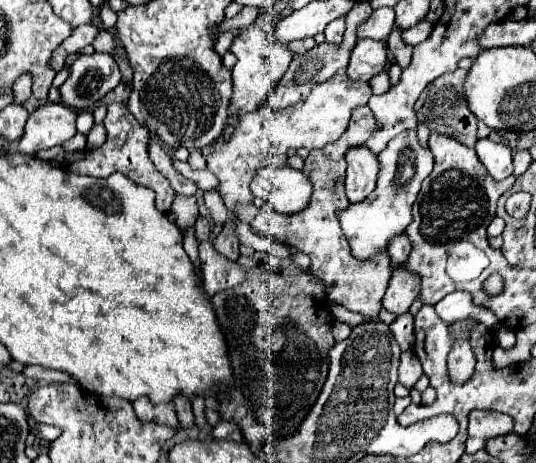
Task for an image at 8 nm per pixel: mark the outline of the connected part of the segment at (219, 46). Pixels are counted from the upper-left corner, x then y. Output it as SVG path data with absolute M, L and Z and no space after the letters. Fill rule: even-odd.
M236 31L224 33L224 37L218 37L218 41L216 41L216 45L214 45L214 51L216 51L220 57L222 57L222 55L228 51L228 47L230 47L230 43L232 43L234 35L236 35Z

